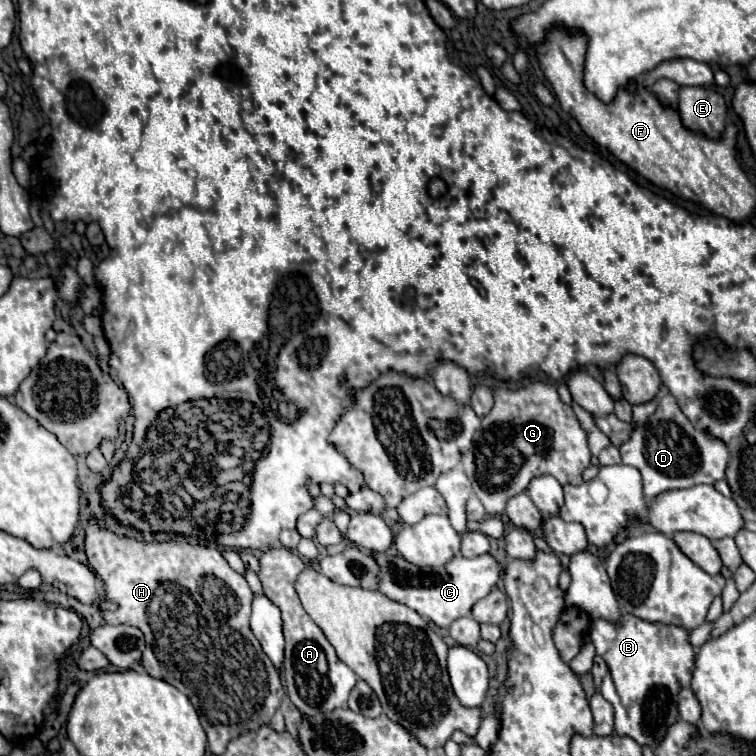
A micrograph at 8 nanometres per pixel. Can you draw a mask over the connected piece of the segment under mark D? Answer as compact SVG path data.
M664 394L656 412L648 422L636 428L628 442L620 446L622 462L634 466L642 474L644 498L650 502L660 492L690 488L696 484L716 484L724 478L728 466L728 448L722 440L714 440L704 432L694 430L690 420L678 408L678 402L672 394Z

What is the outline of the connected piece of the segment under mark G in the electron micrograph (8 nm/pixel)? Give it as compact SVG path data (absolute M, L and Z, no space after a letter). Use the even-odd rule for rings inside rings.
M532 382L518 390L508 390L508 388L494 390L494 408L488 416L482 418L482 428L474 434L474 448L464 454L462 468L470 478L474 494L484 504L486 512L496 516L504 514L504 504L508 504L512 496L526 492L530 480L536 476L552 474L562 486L580 484L582 472L590 466L590 458L592 454L588 450L586 432L580 428L572 408L560 400L556 386L544 382Z

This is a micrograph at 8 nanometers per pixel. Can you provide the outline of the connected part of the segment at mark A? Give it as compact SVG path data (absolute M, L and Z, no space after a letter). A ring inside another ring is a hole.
M288 548L268 550L260 556L258 578L264 586L264 594L268 596L268 600L272 600L272 604L276 604L282 612L284 638L286 638L284 682L286 682L288 696L302 714L312 716L312 708L320 712L332 712L334 708L344 708L348 702L350 690L356 684L356 674L344 662L338 660L324 632L312 622L312 618L302 608L294 582L304 568L306 568L304 562Z

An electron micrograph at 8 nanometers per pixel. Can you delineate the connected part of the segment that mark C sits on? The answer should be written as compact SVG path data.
M394 550L376 552L372 556L380 564L380 578L382 578L380 590L388 598L410 606L420 616L428 618L430 622L434 622L436 626L442 626L442 628L448 628L450 622L460 616L468 616L472 606L480 598L488 596L488 592L492 592L492 588L496 588L500 576L502 576L502 568L492 554L484 554L484 556L476 556L476 558L456 556L440 570L436 570L436 568L422 570L422 568L406 562Z

